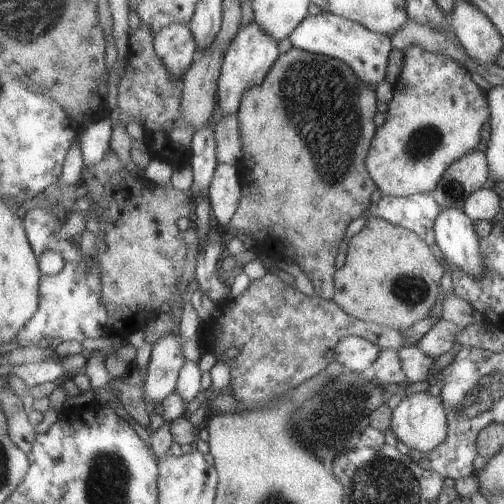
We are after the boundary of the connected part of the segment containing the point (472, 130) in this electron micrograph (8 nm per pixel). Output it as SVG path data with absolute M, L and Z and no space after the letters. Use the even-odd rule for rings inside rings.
M407 46L401 77L393 88L394 97L388 104L388 116L371 146L367 167L379 190L387 195L409 197L418 193L432 193L443 179L447 168L467 152L477 150L485 122L491 120L488 92L479 88L471 71L455 58L431 52L423 46Z

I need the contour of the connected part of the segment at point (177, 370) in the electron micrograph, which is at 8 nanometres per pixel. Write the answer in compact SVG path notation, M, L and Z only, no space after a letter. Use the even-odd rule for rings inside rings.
M167 334L152 346L144 386L144 394L150 405L162 403L176 391L185 362L183 338L179 334Z

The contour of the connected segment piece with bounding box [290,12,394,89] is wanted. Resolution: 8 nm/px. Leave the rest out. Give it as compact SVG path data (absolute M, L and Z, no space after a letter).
M324 12L316 16L307 16L291 34L290 41L294 47L301 50L343 60L367 86L373 86L374 89L377 84L386 79L389 58L394 50L389 36L372 32L363 24L353 20Z

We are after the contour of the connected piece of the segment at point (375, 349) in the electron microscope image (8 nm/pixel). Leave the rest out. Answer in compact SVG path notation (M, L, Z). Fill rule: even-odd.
M350 335L338 345L335 360L346 370L364 373L379 359L381 352L383 349L371 340Z

